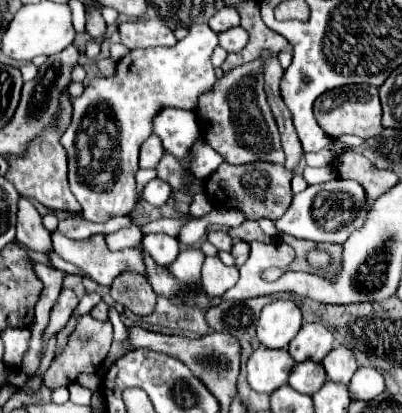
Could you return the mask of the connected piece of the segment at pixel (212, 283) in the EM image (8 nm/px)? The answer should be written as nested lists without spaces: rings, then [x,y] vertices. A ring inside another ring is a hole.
[[[205,257],[203,263],[203,287],[207,295],[215,297],[227,291],[233,283],[237,283],[239,271],[235,267],[227,267],[219,257]]]

